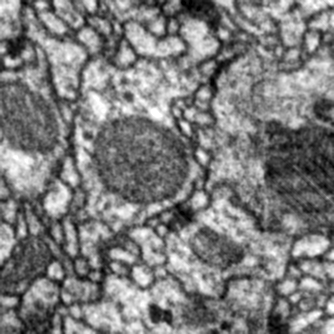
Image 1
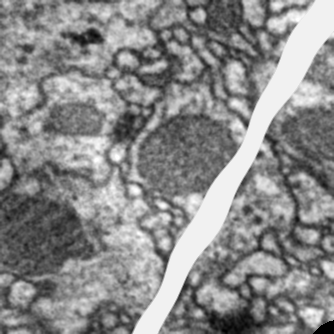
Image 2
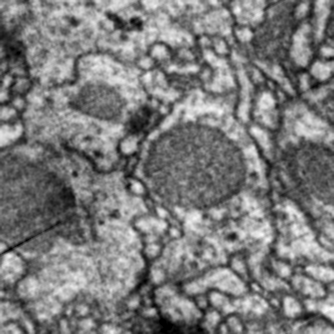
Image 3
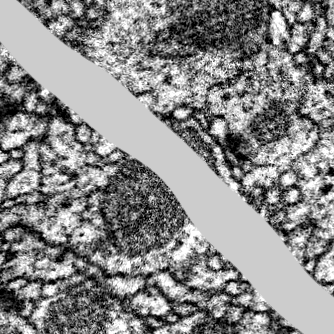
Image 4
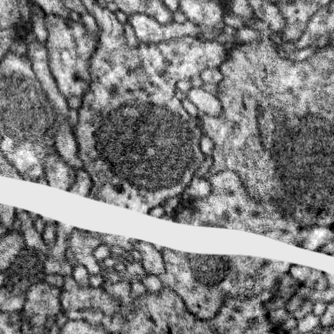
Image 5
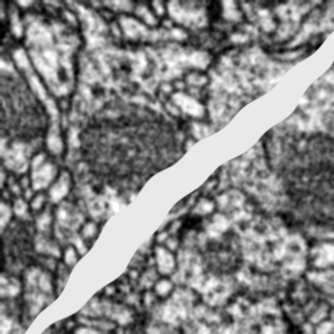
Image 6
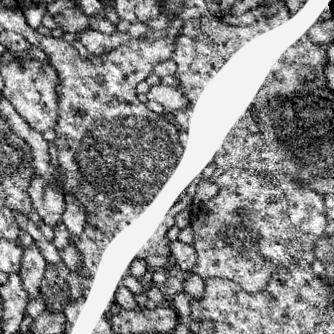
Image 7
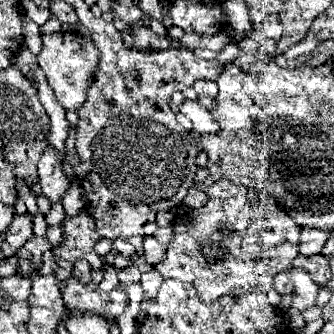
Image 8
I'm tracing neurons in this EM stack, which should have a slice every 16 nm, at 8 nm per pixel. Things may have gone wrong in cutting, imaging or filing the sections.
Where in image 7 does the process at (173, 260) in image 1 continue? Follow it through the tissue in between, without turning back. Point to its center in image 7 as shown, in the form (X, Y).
(257, 223)

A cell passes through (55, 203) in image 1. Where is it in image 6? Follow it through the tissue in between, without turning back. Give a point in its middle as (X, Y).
(45, 174)

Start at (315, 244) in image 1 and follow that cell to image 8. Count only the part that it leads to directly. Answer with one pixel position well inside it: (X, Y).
(312, 243)

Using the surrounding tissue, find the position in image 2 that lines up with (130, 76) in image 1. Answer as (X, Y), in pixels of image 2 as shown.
(255, 228)

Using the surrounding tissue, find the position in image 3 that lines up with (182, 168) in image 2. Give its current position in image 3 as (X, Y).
(189, 179)

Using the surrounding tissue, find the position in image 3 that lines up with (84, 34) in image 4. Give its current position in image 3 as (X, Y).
(107, 307)

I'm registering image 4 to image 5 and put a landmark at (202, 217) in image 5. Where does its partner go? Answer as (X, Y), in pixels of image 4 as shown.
(247, 131)

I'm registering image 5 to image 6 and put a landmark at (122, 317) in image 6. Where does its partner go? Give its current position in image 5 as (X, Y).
(109, 307)

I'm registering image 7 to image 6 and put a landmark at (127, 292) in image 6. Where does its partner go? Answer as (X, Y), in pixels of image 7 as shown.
(159, 296)

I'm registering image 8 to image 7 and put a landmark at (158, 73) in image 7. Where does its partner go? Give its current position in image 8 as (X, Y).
(198, 91)

